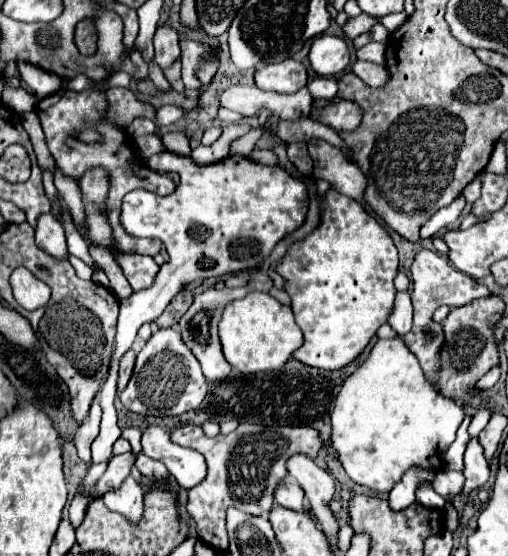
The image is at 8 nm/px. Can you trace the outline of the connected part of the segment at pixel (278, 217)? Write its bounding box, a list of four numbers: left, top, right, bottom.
[91,150,309,462]

